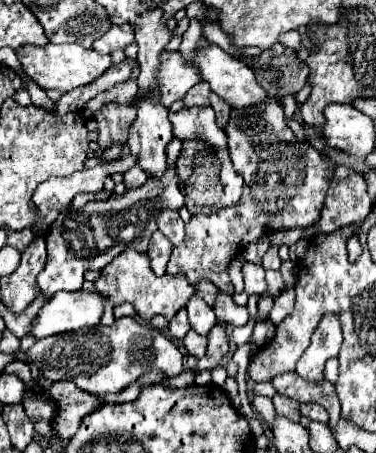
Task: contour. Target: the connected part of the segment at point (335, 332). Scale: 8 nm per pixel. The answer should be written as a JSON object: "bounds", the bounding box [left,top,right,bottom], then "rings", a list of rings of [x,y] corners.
{"bounds":[295,314,343,384],"rings":[[[325,314],[311,336],[311,346],[297,362],[295,372],[309,382],[315,382],[315,384],[325,382],[323,378],[325,362],[339,354],[341,344],[343,344],[343,334],[341,334],[339,318],[335,314]]]}

